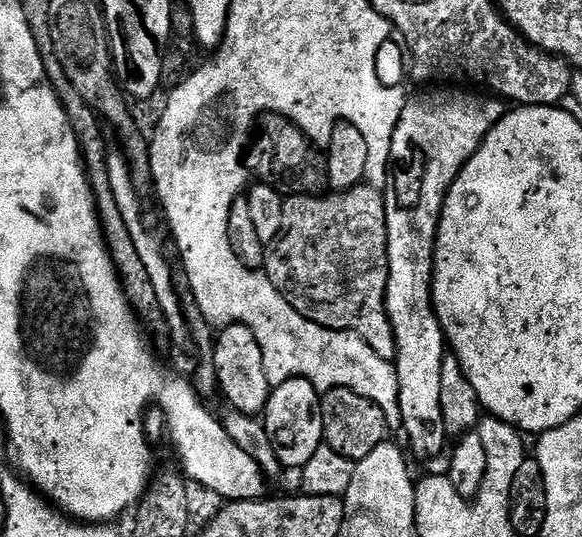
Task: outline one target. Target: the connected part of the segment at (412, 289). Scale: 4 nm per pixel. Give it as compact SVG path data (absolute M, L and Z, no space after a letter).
M430 88L427 94L418 94L407 101L400 116L399 123L396 124L395 136L392 140L391 163L396 164L392 170L392 182L394 178L394 199L391 197L386 204L386 223L388 224L388 264L390 265L390 275L388 276L388 288L386 289L386 311L390 316L390 326L394 330L394 349L396 351L396 367L399 378L399 404L402 409L402 423L406 428L406 434L410 437L410 446L418 454L438 454L446 446L448 435L444 424L444 412L441 408L440 400L440 374L444 368L444 360L448 353L448 343L445 334L442 332L442 325L438 319L438 313L434 310L434 299L432 297L432 287L434 285L434 245L438 239L438 225L442 219L442 209L446 203L446 193L452 188L456 176L465 168L466 162L472 160L472 156L482 146L482 141L486 138L492 126L501 120L508 113L508 106L503 99L497 96L487 96L482 92L469 94L466 88Z

